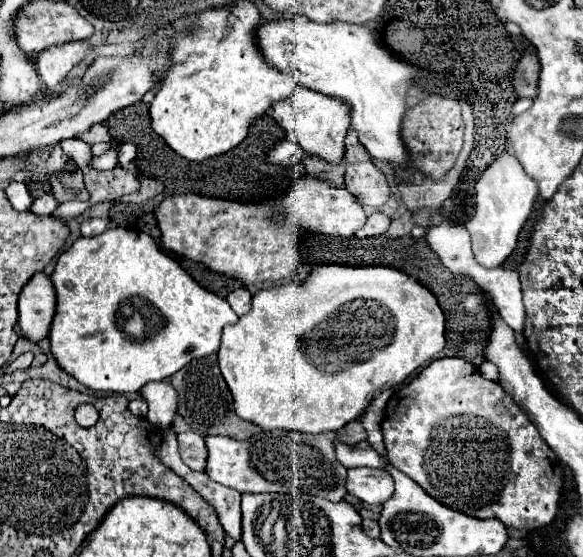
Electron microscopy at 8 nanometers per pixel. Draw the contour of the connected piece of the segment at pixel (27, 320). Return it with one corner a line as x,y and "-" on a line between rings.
38,273
22,289
18,301
18,325
22,337
30,343
40,343
50,329
56,309
56,291
50,277

